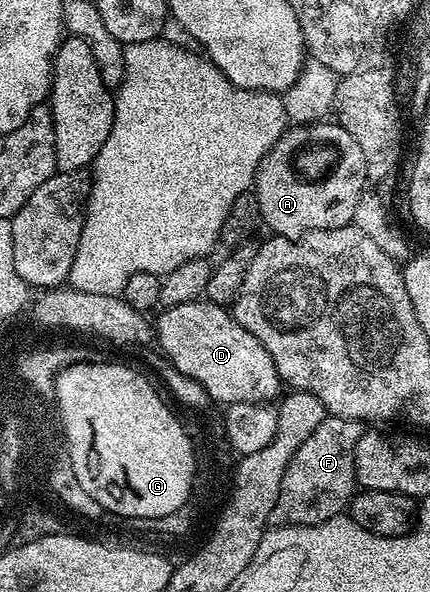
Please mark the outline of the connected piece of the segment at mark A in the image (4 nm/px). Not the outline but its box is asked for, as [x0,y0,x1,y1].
[252,125,323,239]

